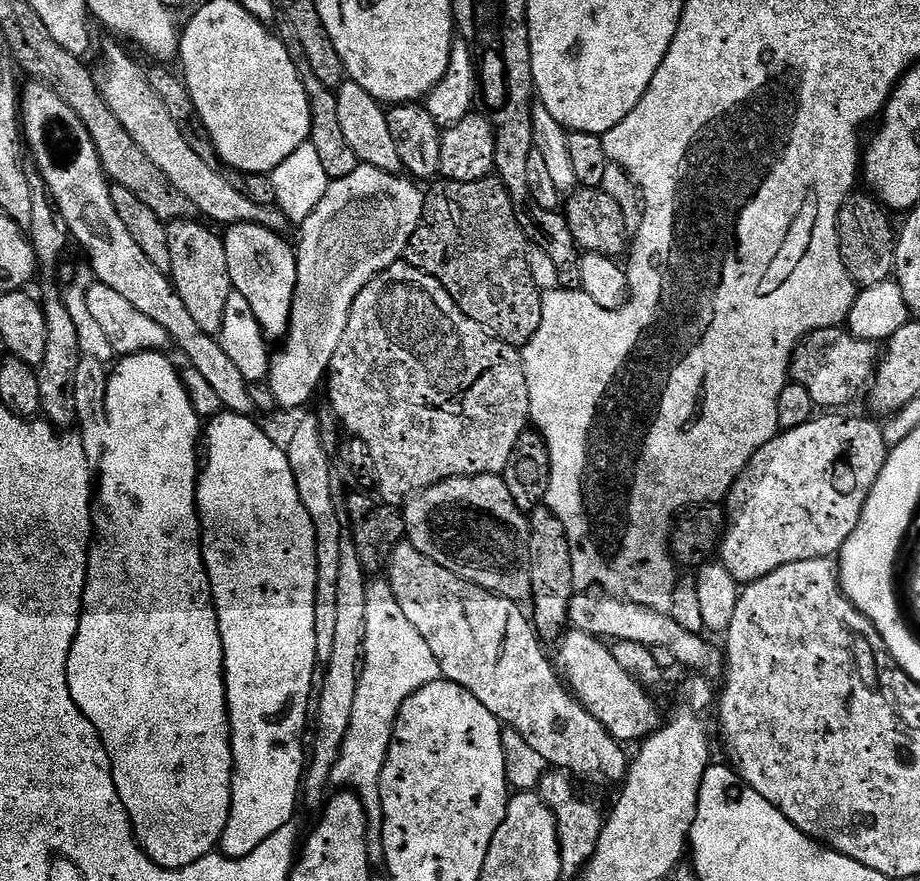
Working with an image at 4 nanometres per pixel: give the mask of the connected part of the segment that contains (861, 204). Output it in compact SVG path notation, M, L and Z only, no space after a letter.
M871 195L847 196L836 219L836 233L840 243L840 257L850 278L860 288L869 288L889 279L896 267L896 238L894 224L888 221L889 213L883 204Z

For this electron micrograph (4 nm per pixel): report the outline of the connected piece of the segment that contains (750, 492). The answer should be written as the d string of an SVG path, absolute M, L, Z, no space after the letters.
M820 414L809 424L789 432L781 431L756 451L729 490L718 563L730 570L737 584L752 584L782 566L790 566L790 562L835 557L850 534L854 534L890 447L879 423L876 425L860 416L840 415L844 414Z

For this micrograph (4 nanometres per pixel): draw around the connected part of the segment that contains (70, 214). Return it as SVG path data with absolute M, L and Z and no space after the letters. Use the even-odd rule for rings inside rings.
M32 82L29 85L29 88L23 89L20 102L22 135L26 141L27 151L31 159L32 156L36 159L35 167L48 188L52 202L65 218L71 239L75 243L80 243L81 250L88 255L86 264L92 268L95 279L110 286L110 290L115 290L122 298L126 298L126 302L131 302L134 310L146 314L146 318L154 318L154 322L158 322L158 326L166 330L171 343L177 344L184 351L190 367L198 370L198 374L204 375L206 382L210 382L210 387L218 393L220 403L227 411L252 416L256 408L250 400L249 381L244 380L238 366L234 366L234 362L226 358L226 352L222 350L219 339L215 335L203 333L201 327L190 318L190 313L174 289L171 279L158 270L154 262L146 258L146 254L142 254L138 242L134 242L134 237L126 230L122 218L118 218L118 210L114 210L112 201L112 184L108 175L104 173L104 167L98 158L98 150L94 150L94 138L90 138L90 130L82 126L82 118L78 118L78 114L74 114L74 110L70 110L70 106L66 106L66 102L62 102L62 98L54 94L54 90L39 82Z

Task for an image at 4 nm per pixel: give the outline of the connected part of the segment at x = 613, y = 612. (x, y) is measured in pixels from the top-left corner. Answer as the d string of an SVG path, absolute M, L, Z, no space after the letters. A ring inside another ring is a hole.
M592 590L573 595L568 611L568 622L575 631L597 636L605 642L618 640L638 642L653 650L659 650L661 653L664 651L666 655L673 656L682 667L689 668L687 671L692 674L720 678L726 671L725 653L721 649L719 652L710 641L704 640L703 635L690 634L690 630L678 626L678 622L674 622L674 618L667 612L638 606L629 600L619 600L616 596L597 594Z

